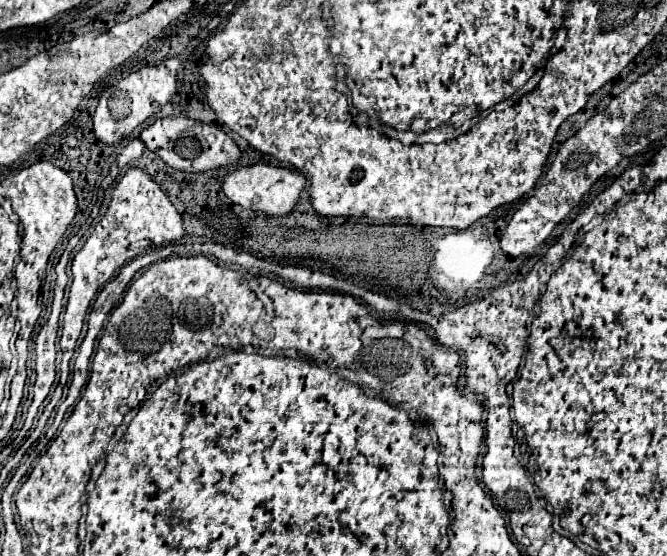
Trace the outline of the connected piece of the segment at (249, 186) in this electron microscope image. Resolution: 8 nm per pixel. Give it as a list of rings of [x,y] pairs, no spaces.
[[[257,163],[253,167],[239,167],[223,179],[223,191],[233,203],[245,209],[261,211],[269,217],[285,217],[293,213],[303,189],[305,189],[305,177],[301,173],[283,167],[273,167],[267,163]]]

